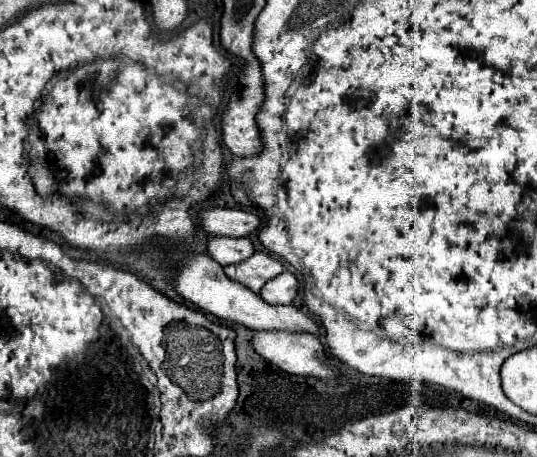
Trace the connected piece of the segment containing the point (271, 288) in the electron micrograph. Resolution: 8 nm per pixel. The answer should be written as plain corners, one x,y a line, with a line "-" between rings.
282,272
276,278
272,278
272,282
264,284
264,288
260,290
260,298
264,298
264,302
268,304
292,304
296,290
298,280
294,278
294,274

